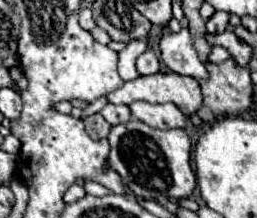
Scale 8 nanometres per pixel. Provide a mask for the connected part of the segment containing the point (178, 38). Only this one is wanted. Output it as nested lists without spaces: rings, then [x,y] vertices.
[[[183,28],[177,34],[165,32],[161,36],[159,50],[161,50],[161,58],[169,70],[173,70],[177,74],[189,74],[199,80],[209,78],[207,64],[197,56],[193,36],[187,28]]]

